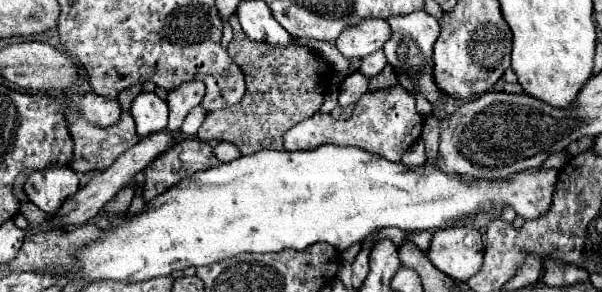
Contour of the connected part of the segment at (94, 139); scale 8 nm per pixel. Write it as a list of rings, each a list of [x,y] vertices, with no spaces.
[[[68,106],[68,128],[74,140],[74,156],[72,156],[72,170],[76,172],[92,172],[92,170],[106,170],[108,166],[112,166],[112,162],[124,154],[126,150],[130,150],[132,146],[136,146],[140,142],[140,136],[136,134],[136,126],[132,122],[132,114],[130,112],[122,112],[120,122],[116,122],[116,126],[92,126],[90,122],[84,122],[84,118],[80,118],[78,110],[72,110]]]

